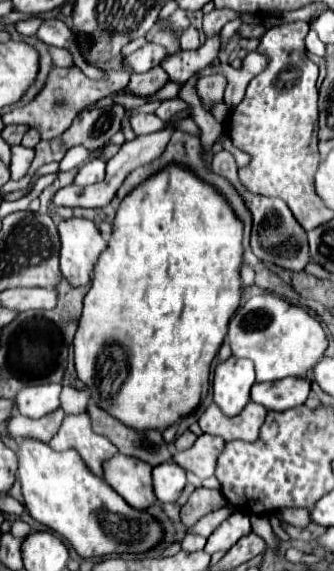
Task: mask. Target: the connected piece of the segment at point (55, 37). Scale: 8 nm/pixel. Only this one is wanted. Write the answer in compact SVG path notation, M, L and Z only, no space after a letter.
M56 18L46 20L46 22L40 26L40 30L36 32L36 36L38 36L42 42L46 42L46 44L50 44L50 46L56 46L56 48L68 48L68 44L72 44L70 40L76 40L74 32L72 32L62 20L56 20Z

